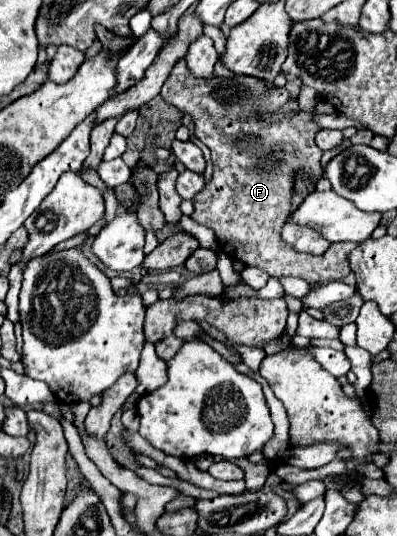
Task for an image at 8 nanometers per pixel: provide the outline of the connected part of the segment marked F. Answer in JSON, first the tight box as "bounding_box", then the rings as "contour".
{"bounding_box":[160,58,358,284],"contour":[[[180,58],[160,92],[168,104],[174,104],[180,112],[194,118],[196,138],[212,152],[214,176],[192,200],[192,220],[214,230],[220,248],[232,260],[262,268],[272,278],[298,276],[308,284],[326,284],[330,280],[346,278],[350,274],[348,254],[358,244],[338,242],[332,244],[322,256],[314,256],[298,254],[286,246],[280,236],[294,194],[294,174],[298,170],[306,170],[314,176],[314,182],[322,178],[322,154],[314,144],[320,126],[314,122],[312,114],[298,112],[280,122],[264,122],[256,118],[256,114],[280,110],[290,100],[286,88],[274,90],[260,78],[238,80],[234,92],[230,90],[214,96],[214,90],[222,92],[220,84],[212,84],[212,80],[206,78],[194,78],[186,66],[186,60]]]}

